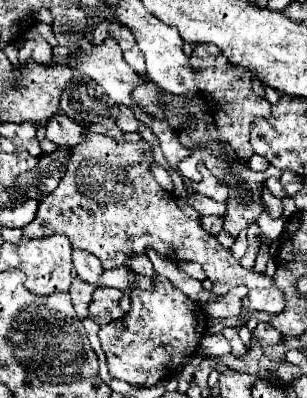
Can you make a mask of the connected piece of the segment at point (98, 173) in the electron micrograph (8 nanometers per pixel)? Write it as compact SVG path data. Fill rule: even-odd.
M85 130L85 136L89 136L85 144L71 148L69 168L59 186L39 202L35 220L23 228L27 238L65 234L75 248L95 254L107 270L123 266L129 254L143 254L145 248L153 248L175 262L199 262L213 282L215 294L227 294L241 284L247 288L265 288L271 284L265 272L243 268L231 250L205 232L201 216L187 216L169 192L161 192L159 182L151 174L155 158L149 142L119 144L109 136L89 130Z

